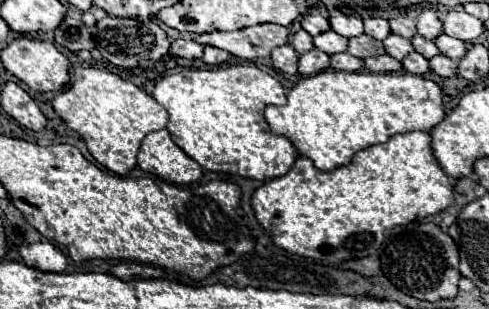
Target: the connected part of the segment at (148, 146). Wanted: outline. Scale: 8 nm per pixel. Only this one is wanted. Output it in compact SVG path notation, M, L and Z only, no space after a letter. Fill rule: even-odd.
M166 129L152 131L144 137L138 167L174 185L188 185L202 177L202 167L170 139Z

